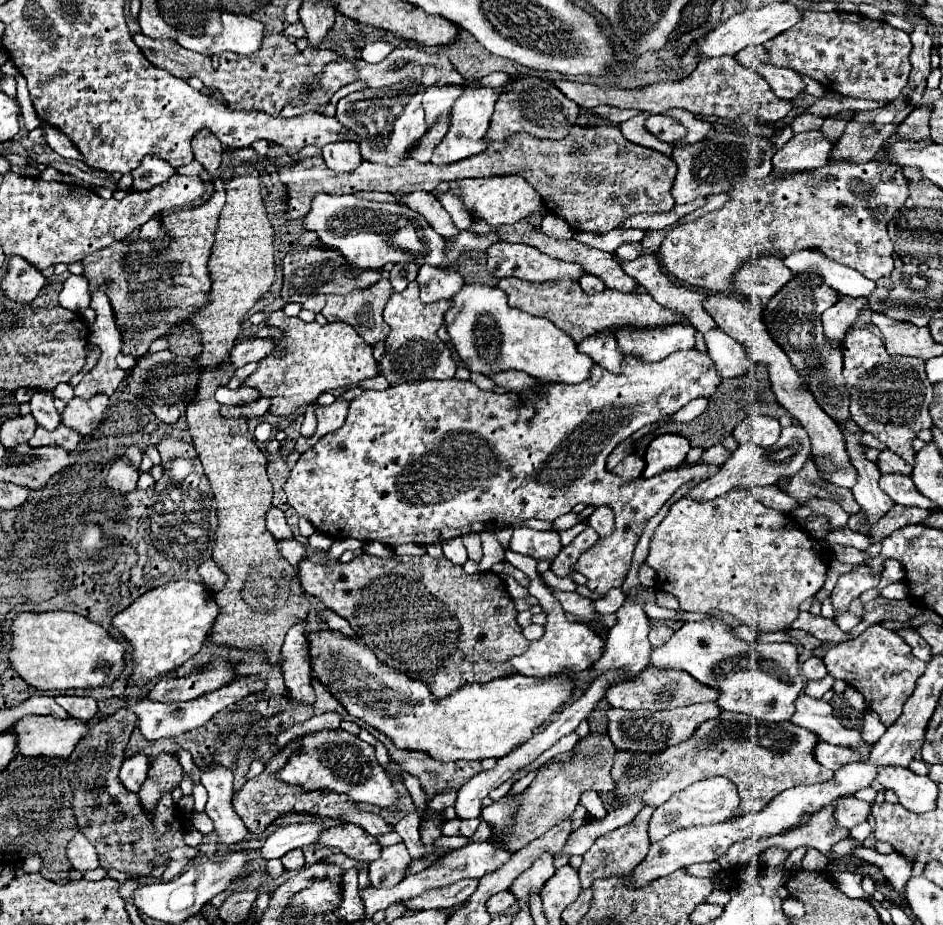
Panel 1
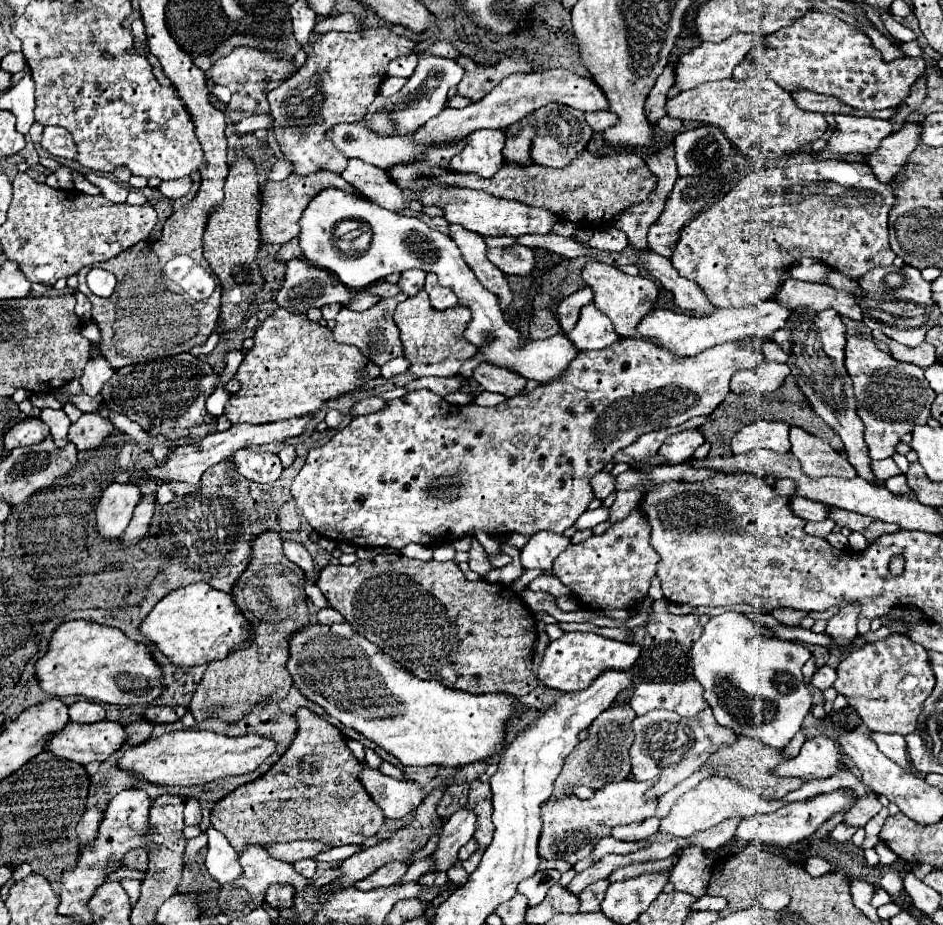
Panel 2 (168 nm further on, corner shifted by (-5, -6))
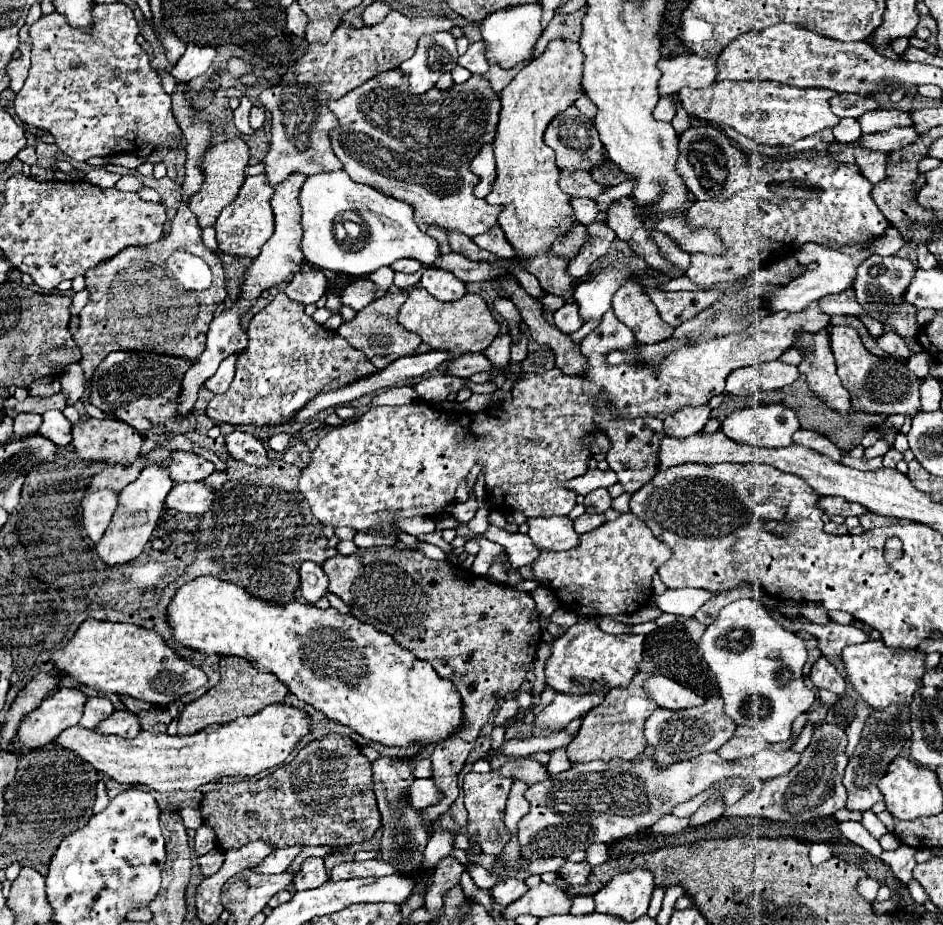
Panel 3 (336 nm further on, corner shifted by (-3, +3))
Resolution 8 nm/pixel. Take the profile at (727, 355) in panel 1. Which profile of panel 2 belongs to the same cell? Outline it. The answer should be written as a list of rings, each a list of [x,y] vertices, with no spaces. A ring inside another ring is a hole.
[[[763,359],[759,363],[759,367],[741,369],[739,373],[735,373],[735,377],[731,379],[731,389],[735,393],[745,393],[745,395],[751,395],[751,393],[763,395],[763,393],[771,393],[779,385],[783,385],[787,375],[789,375],[787,365]]]

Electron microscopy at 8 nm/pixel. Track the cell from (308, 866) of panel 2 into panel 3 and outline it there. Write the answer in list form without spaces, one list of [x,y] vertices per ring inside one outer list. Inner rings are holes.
[[[307,858],[299,870],[299,884],[295,884],[297,890],[311,890],[329,880],[323,858]]]

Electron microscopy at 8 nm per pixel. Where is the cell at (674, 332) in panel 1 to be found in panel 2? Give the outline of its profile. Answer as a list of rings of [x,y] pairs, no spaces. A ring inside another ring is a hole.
[[[775,299],[763,301],[753,307],[743,309],[719,309],[709,317],[691,317],[687,313],[677,313],[669,309],[655,309],[637,325],[639,339],[643,341],[657,341],[659,347],[667,349],[677,357],[693,357],[707,347],[717,343],[735,341],[739,337],[773,337],[773,333],[785,327],[789,317],[789,309],[781,307]]]

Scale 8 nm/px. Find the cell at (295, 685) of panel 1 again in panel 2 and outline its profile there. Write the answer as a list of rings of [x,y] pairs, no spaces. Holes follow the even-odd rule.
[[[307,707],[297,709],[297,735],[285,755],[259,779],[237,787],[225,799],[221,799],[211,811],[211,825],[219,829],[235,849],[251,845],[275,845],[299,839],[319,839],[333,847],[349,843],[365,843],[383,825],[381,809],[371,801],[367,791],[359,783],[359,761],[347,749],[343,735],[337,727],[327,723],[321,715]]]

